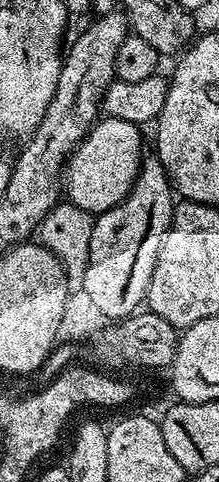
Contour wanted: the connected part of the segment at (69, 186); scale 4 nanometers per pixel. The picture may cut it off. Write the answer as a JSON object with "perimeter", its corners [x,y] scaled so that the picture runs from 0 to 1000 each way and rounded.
{"perimeter":[[[489,241],[434,251],[429,261],[406,270],[406,278],[338,315],[324,330],[306,336],[297,351],[297,407],[333,427],[352,427],[365,440],[411,440],[447,444],[479,436],[516,436],[598,398],[607,378],[635,359],[635,344],[648,338],[653,282],[639,259],[607,253],[571,253],[553,245]]]}

